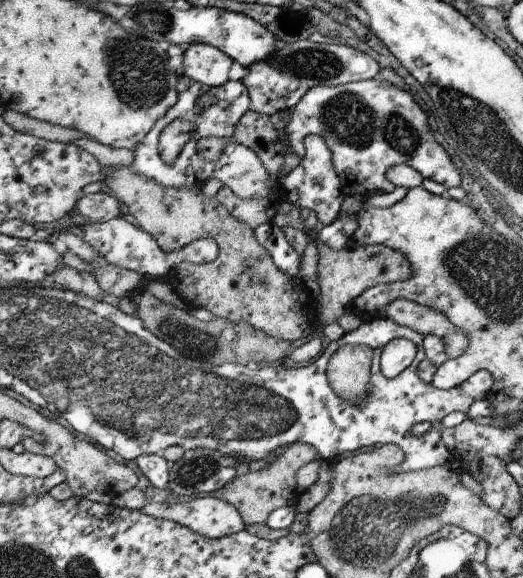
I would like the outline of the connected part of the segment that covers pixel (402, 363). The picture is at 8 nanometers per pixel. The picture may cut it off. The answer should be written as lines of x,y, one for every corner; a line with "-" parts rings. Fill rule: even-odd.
402,338
388,342
379,361
381,374
385,378
394,379
412,364
417,353
414,342
410,340

